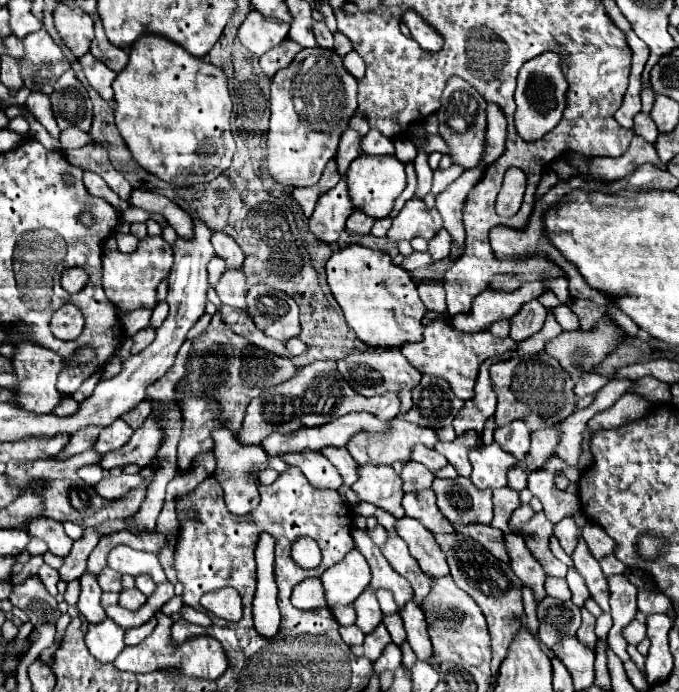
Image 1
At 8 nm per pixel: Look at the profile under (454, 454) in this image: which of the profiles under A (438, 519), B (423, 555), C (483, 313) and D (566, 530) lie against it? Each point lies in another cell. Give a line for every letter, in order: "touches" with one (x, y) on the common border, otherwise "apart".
A: apart
B: apart
C: apart
D: apart

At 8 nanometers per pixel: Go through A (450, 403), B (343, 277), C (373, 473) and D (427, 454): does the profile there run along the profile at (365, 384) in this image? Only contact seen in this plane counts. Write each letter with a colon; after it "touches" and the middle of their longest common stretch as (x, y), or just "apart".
A: touches (411, 396)
B: touches (388, 346)
C: apart
D: apart

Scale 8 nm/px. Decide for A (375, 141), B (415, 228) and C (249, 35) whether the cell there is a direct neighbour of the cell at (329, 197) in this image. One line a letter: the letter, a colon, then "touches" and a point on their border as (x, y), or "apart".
A: apart
B: apart
C: apart

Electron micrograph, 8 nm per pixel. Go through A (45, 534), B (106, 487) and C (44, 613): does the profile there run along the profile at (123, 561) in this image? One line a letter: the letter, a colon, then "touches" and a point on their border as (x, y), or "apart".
A: apart
B: apart
C: apart

